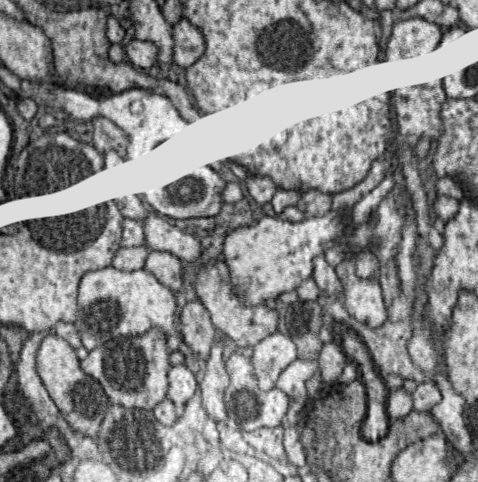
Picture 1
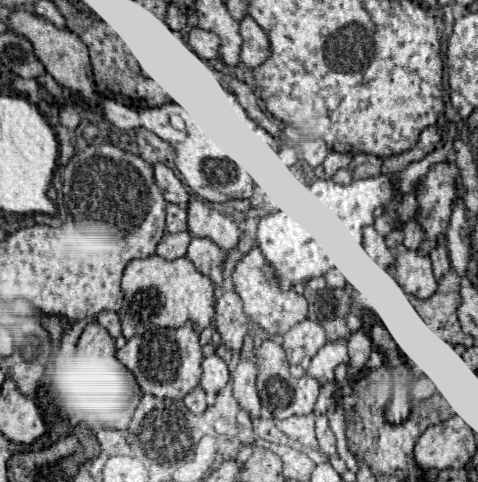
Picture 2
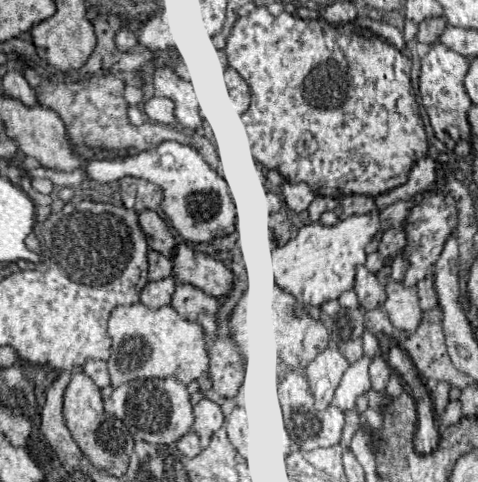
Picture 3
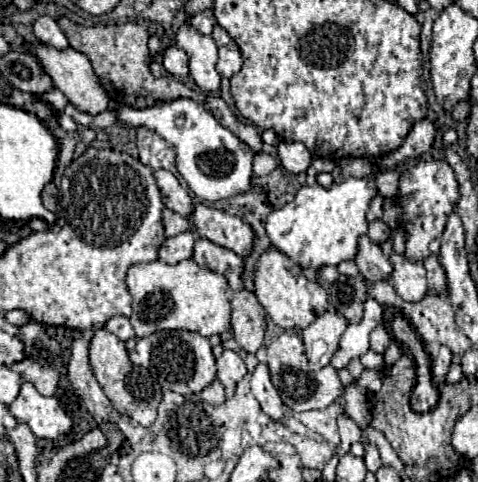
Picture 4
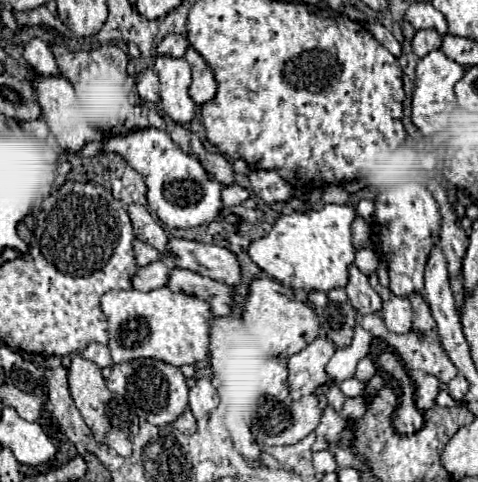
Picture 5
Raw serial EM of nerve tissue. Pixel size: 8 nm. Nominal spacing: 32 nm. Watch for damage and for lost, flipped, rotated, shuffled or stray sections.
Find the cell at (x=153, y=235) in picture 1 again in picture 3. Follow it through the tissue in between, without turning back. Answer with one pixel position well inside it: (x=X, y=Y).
(x=200, y=269)

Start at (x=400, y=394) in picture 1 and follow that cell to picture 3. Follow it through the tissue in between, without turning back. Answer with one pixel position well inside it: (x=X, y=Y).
(x=453, y=413)

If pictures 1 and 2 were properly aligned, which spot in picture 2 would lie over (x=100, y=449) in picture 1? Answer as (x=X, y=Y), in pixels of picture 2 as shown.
(x=128, y=442)

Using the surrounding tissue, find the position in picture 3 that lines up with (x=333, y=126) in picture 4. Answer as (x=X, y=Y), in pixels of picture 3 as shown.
(x=337, y=166)

